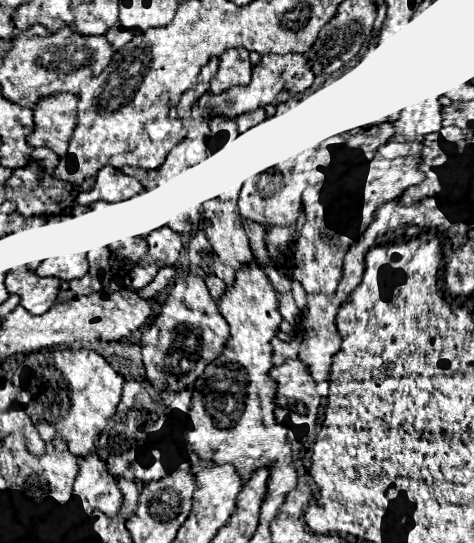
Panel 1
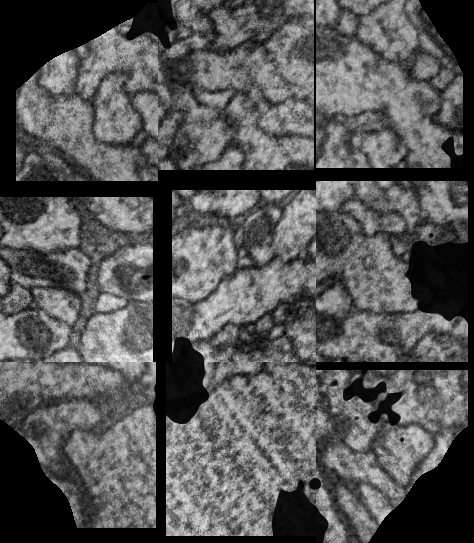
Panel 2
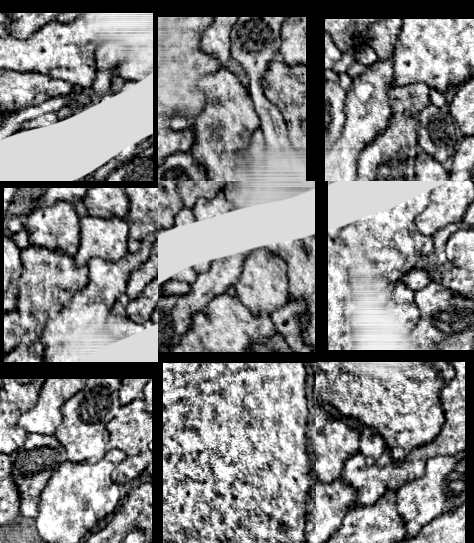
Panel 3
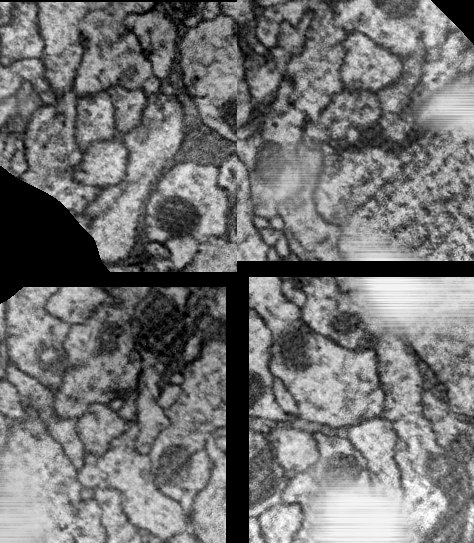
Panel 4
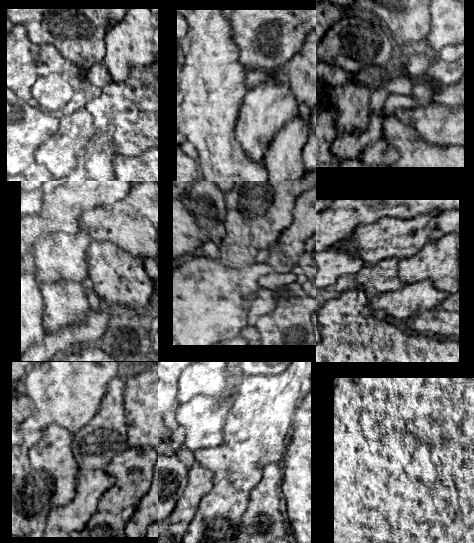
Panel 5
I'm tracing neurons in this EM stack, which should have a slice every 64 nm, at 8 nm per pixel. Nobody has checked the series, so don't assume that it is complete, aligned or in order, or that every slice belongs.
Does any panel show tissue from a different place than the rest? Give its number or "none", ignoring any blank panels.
none

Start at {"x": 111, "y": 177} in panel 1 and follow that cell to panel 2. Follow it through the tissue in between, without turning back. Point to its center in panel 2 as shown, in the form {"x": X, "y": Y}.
{"x": 220, "y": 100}

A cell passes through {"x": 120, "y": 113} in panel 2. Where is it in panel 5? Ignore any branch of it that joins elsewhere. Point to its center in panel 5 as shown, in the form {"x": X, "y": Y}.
{"x": 65, "y": 303}

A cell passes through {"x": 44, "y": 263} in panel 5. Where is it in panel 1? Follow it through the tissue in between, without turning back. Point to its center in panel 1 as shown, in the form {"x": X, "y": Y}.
{"x": 68, "y": 264}

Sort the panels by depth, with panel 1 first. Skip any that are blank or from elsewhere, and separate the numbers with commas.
1, 2, 4, 3, 5

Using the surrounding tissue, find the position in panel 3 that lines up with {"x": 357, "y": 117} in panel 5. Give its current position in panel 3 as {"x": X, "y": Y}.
{"x": 115, "y": 73}

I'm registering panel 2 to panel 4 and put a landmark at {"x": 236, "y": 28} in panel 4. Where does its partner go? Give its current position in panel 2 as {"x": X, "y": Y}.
{"x": 222, "y": 286}

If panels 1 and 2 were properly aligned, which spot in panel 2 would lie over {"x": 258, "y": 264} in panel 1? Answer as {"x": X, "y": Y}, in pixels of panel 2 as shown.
{"x": 285, "y": 280}

